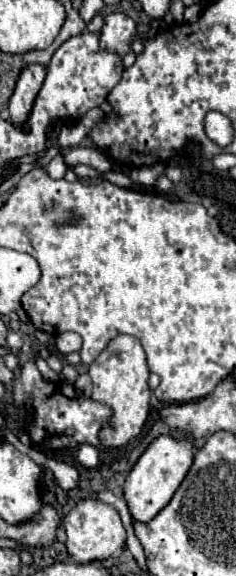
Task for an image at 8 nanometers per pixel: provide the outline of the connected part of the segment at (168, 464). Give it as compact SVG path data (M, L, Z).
M169 435L157 437L149 445L149 449L139 457L139 461L125 479L123 491L131 517L139 523L151 521L171 501L179 483L185 479L191 463L193 463L193 445L189 441L177 441Z

